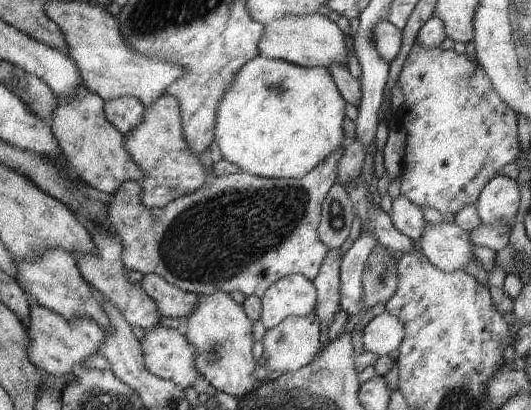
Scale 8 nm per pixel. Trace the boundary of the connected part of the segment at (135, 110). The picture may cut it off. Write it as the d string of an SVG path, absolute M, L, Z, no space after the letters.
M124 96L105 102L104 117L120 132L128 133L142 121L144 106L135 97Z

